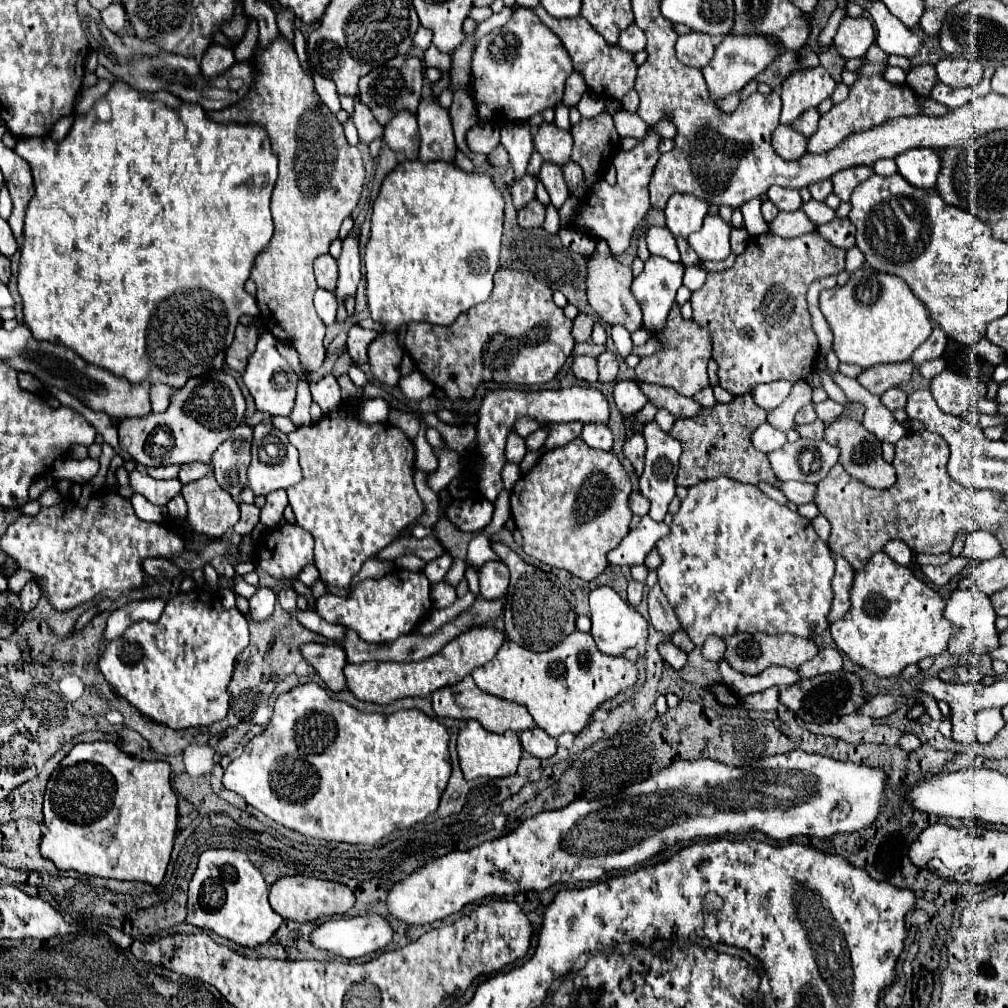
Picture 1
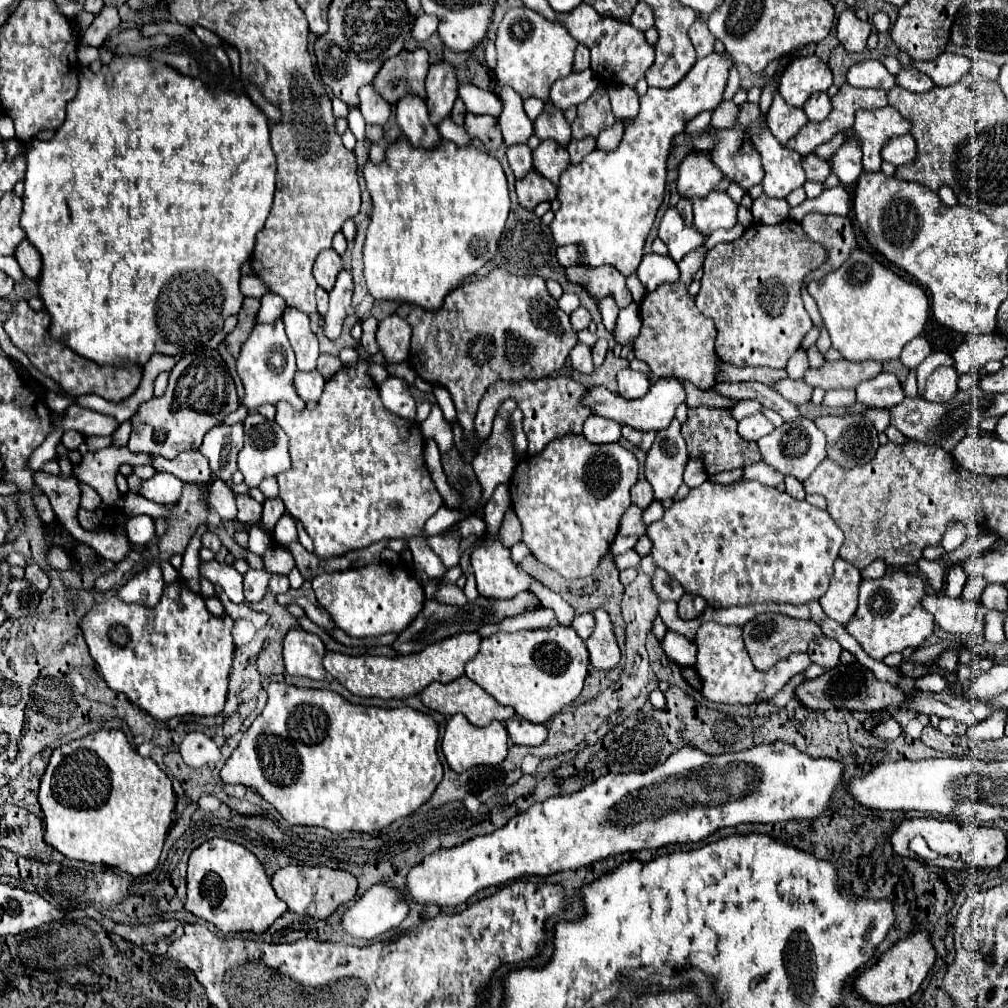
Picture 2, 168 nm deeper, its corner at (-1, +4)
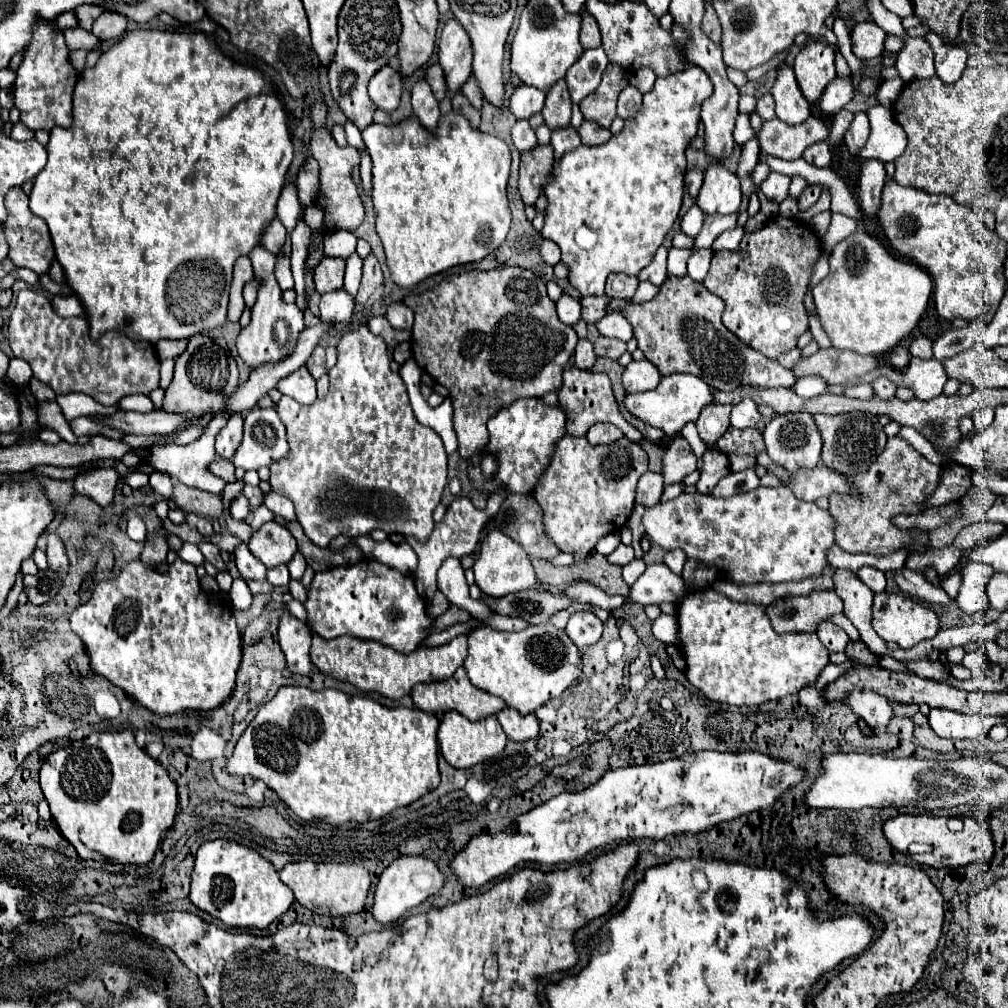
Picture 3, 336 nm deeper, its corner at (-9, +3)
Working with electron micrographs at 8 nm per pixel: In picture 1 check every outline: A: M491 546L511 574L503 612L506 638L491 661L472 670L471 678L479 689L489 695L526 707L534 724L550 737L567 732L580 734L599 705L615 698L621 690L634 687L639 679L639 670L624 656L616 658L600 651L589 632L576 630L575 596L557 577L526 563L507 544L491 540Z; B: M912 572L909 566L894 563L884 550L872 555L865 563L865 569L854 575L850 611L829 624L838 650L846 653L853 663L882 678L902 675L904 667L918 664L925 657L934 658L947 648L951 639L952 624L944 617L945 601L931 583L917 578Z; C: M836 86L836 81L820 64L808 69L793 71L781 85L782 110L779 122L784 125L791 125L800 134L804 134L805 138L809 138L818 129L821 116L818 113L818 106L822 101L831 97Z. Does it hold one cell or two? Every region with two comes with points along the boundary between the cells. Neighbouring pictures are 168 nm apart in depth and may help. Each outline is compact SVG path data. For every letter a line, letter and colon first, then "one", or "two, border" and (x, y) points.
A: two, border (577, 630), (574, 630), (546, 650), (532, 650), (506, 637)
B: one
C: two, border (817, 108), (806, 109), (791, 124)

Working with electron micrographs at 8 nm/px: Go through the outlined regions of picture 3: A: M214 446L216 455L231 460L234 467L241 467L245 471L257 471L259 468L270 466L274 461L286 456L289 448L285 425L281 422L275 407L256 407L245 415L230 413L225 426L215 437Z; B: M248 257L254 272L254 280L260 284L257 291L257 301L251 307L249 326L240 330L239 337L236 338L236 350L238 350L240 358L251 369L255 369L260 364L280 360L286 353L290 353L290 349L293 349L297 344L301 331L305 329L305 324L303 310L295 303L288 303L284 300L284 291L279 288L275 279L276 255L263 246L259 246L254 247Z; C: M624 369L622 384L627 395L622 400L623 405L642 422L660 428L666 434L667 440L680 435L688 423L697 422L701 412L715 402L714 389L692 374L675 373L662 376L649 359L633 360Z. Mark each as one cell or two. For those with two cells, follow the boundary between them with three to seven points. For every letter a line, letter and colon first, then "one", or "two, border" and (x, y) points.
A: two, border (243, 415), (241, 439), (231, 459)
B: one
C: two, border (662, 376), (652, 389), (627, 393)

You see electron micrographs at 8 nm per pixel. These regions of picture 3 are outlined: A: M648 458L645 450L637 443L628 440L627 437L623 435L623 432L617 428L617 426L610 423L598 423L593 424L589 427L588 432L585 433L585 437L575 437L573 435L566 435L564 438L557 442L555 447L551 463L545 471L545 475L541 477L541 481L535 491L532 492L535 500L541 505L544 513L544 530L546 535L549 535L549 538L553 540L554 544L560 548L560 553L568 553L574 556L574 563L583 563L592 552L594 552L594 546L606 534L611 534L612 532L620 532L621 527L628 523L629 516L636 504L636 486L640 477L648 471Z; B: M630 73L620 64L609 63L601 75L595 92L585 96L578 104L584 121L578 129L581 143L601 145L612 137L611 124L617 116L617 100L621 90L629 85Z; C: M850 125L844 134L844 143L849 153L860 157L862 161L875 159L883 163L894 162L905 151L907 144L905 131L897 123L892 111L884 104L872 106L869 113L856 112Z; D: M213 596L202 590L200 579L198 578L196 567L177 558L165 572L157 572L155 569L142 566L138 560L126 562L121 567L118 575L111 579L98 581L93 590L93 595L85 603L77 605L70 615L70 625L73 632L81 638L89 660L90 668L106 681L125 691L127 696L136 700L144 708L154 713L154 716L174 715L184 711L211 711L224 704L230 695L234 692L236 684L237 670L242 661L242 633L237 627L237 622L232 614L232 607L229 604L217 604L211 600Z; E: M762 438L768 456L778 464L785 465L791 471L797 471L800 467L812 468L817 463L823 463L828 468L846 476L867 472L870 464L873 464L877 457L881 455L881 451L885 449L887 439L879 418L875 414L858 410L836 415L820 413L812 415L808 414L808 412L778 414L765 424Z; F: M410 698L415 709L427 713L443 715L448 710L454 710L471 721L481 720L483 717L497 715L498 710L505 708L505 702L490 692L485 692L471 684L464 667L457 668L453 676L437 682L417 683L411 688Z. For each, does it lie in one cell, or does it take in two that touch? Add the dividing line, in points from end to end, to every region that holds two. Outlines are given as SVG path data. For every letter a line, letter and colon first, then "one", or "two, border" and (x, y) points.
A: two, border (623, 436), (609, 443), (597, 445), (591, 444), (584, 438)
B: two, border (584, 119), (588, 118), (608, 128)
C: two, border (869, 113), (870, 132), (859, 148), (858, 155)
D: one
E: two, border (813, 415), (813, 423), (821, 439), (820, 460), (822, 462)
F: one

